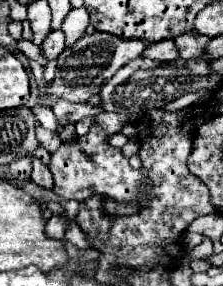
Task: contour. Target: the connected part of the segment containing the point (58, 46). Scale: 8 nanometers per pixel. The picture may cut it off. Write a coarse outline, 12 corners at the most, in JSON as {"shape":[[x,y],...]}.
{"shape":[[51,31],[41,43],[47,59],[59,57],[65,49],[65,33]]}

